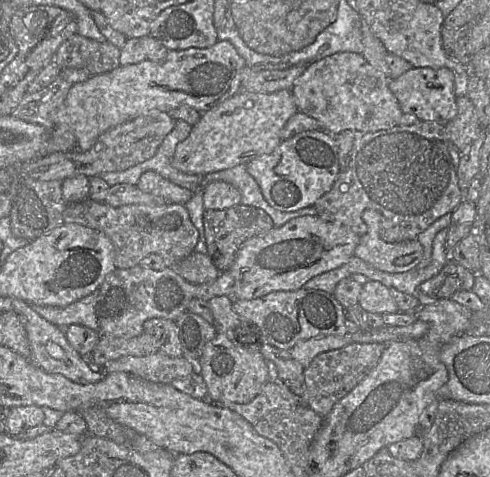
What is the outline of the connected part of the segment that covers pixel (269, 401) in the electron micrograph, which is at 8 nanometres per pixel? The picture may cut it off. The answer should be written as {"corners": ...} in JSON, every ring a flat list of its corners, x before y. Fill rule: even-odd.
{"corners":[[280,379,267,381,256,397,249,403,214,402,214,404,229,408,253,425,270,411,298,405,296,395]]}

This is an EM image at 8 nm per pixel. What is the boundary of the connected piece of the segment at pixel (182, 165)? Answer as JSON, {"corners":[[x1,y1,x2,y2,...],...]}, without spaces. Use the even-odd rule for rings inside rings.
{"corners":[[290,89,273,93,240,90,210,110,202,112,190,135,177,145,172,165,184,173,205,176,247,164,261,155,272,153,278,147,287,121,297,111]]}

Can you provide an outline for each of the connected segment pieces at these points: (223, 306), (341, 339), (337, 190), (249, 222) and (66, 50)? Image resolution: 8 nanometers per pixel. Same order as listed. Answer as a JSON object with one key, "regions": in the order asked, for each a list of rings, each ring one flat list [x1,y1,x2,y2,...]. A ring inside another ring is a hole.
{"regions":[[[216,296,209,300,209,304,216,322,217,333,224,332,233,341,237,335,252,329,251,326,247,326,246,320,234,311,231,297]],[[347,332,344,335,329,335,302,340,296,343,290,353,296,361,307,368,317,355,354,343,351,339,352,334,354,333]],[[419,121,377,132,345,130,334,135,334,139,338,148,338,176,330,191,314,204,317,215,325,221,347,226,362,236,368,232,362,213,366,209,375,209,381,214,380,237,386,242,396,243,416,239,432,223,452,213,464,201,464,192,458,185,458,167,449,151,449,145,453,143,449,139,446,125]],[[241,203,227,209,205,210,203,223,207,255,221,272,230,269,239,248,246,240,263,235,274,228,272,218,263,209]],[[74,34,57,49,63,69,85,68,91,75,109,72,120,66,120,49,109,41,98,42]]]}

